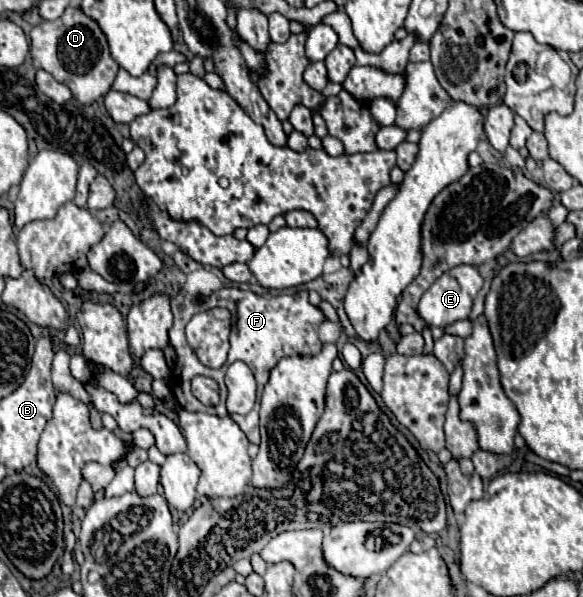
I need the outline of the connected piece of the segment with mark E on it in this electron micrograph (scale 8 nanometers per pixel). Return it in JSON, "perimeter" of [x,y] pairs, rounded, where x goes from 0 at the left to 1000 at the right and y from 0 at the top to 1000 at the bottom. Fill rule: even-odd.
{"perimeter":[[[794,442],[784,449],[774,449],[770,456],[763,456],[719,503],[719,529],[736,543],[736,546],[753,546],[763,549],[784,536],[798,536],[808,526],[808,513],[811,513],[811,499],[818,492],[818,486],[828,479],[828,462],[822,459],[822,452],[815,446]]]}

